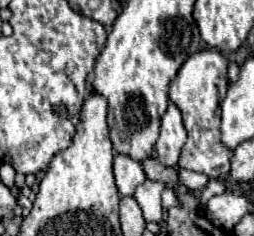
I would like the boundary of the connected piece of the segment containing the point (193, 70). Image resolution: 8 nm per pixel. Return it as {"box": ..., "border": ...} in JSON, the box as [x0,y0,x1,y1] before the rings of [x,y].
{"box":[168,49,232,179],"border":[[[204,49],[192,53],[182,63],[176,77],[170,81],[168,99],[180,109],[184,127],[188,131],[188,141],[182,147],[178,167],[204,173],[210,179],[230,173],[232,151],[226,149],[226,145],[222,145],[220,115],[218,115],[218,107],[222,97],[226,95],[226,89],[228,89],[228,59],[216,49]]]}

